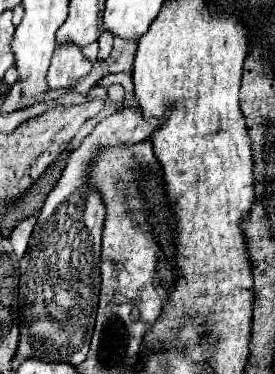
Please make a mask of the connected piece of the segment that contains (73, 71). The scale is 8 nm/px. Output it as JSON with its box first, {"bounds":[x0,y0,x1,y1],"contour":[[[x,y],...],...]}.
{"bounds":[47,44,91,88],"contour":[[[59,44],[47,72],[49,88],[67,88],[91,70],[91,60],[83,56],[77,44]]]}

